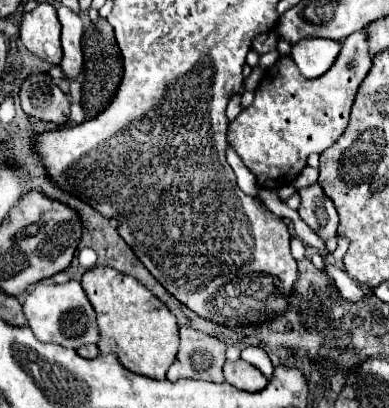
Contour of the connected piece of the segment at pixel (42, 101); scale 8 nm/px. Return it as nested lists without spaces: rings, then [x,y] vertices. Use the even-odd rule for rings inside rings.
[[[48,72],[30,74],[20,86],[22,110],[44,122],[64,124],[70,114],[70,102],[66,94],[54,84]]]

